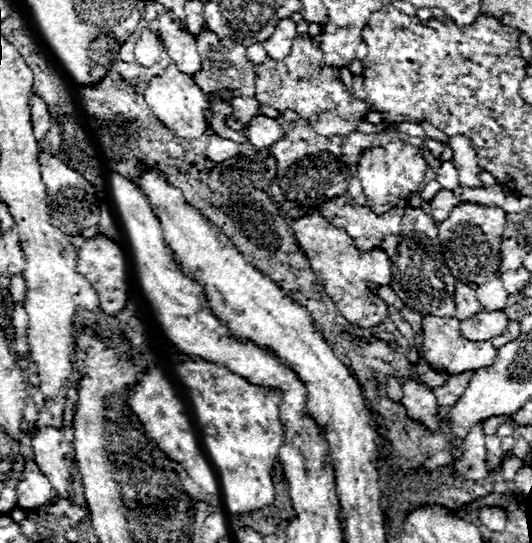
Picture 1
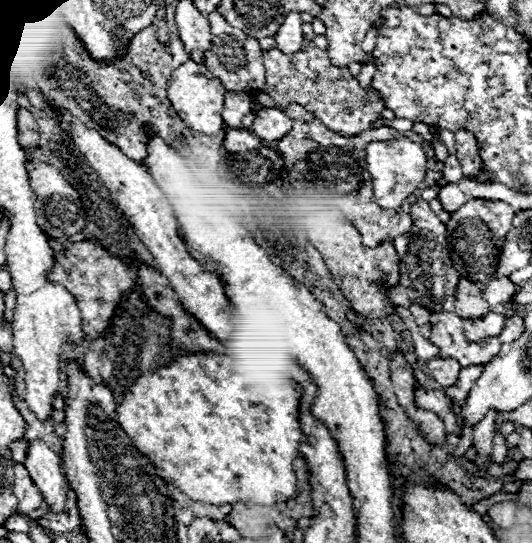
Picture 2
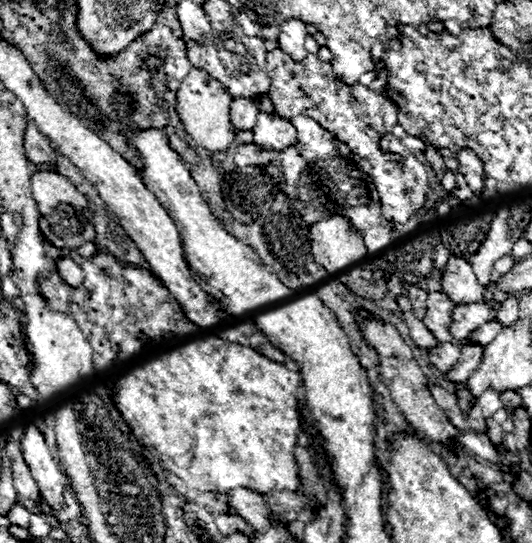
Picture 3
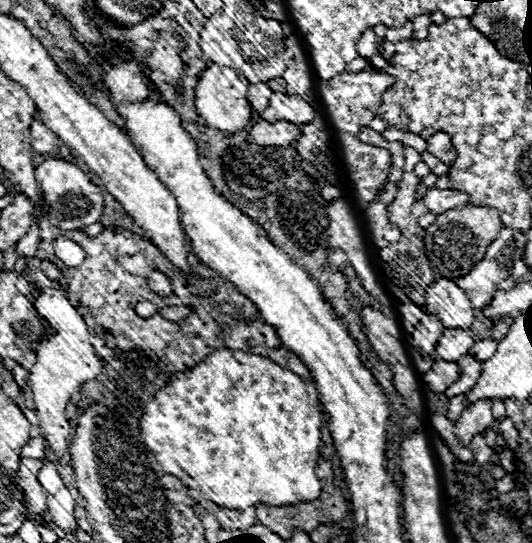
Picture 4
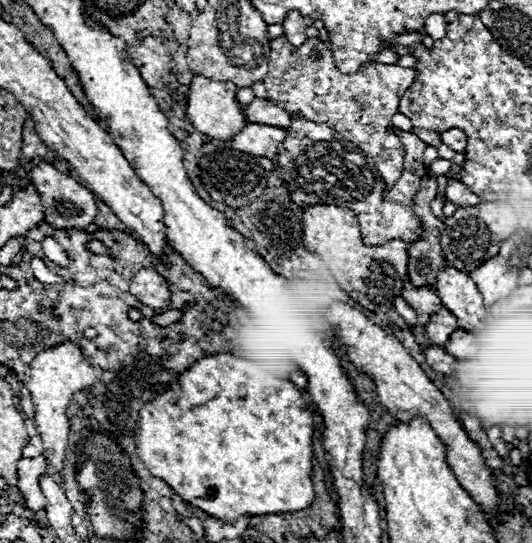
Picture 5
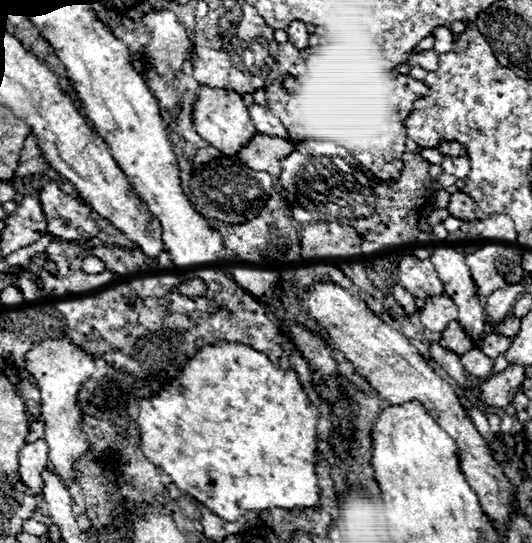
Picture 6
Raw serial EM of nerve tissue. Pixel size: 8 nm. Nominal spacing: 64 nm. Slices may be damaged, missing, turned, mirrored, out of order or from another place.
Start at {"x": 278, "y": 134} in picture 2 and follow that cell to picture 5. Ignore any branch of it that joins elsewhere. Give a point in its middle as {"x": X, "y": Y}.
{"x": 260, "y": 111}

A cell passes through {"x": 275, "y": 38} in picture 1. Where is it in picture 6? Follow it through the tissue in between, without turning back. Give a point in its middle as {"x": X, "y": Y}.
{"x": 298, "y": 34}

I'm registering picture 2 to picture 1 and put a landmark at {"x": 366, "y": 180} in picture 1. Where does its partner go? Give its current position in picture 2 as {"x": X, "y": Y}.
{"x": 374, "y": 177}

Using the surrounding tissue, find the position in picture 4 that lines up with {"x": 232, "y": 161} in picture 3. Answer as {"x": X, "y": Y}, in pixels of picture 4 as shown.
{"x": 242, "y": 139}

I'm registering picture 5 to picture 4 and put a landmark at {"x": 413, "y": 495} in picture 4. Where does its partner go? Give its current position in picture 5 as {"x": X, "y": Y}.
{"x": 395, "y": 501}

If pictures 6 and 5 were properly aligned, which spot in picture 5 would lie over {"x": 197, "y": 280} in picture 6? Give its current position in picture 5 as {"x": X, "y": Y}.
{"x": 198, "y": 297}

